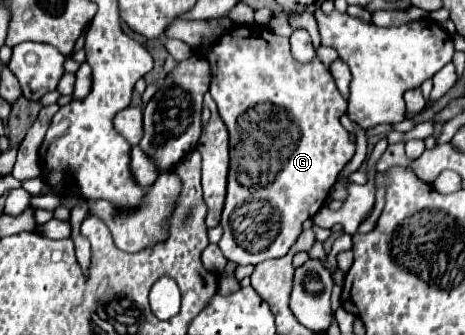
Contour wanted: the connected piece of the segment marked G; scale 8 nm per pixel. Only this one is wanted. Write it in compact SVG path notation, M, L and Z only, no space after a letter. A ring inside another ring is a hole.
M258 25L226 31L218 41L204 49L202 55L212 69L212 99L230 133L230 171L226 205L220 221L224 229L220 251L228 261L238 265L258 265L260 261L288 253L302 231L302 223L320 211L338 173L352 159L354 141L340 123L340 115L346 111L346 101L320 59L314 59L308 65L294 61L288 39Z

